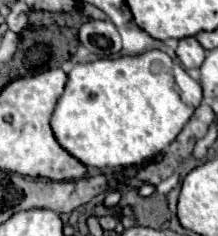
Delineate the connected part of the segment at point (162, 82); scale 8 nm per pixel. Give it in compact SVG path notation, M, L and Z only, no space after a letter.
M148 50L144 54L138 54L138 56L122 56L122 58L116 58L116 60L96 60L96 62L90 62L90 64L76 64L72 68L72 72L68 74L68 82L66 82L66 90L64 94L60 96L58 104L56 104L56 110L52 114L52 120L50 120L50 126L52 126L52 132L54 132L54 138L58 140L58 144L68 152L72 154L76 160L80 160L84 166L88 168L114 168L114 166L134 166L134 164L144 164L144 162L150 162L154 156L158 156L166 146L170 146L170 142L180 134L180 130L184 128L184 124L190 120L190 116L194 114L196 106L200 106L202 102L202 90L200 90L200 84L196 80L190 78L190 74L180 66L176 64L168 54L160 52L160 50Z

